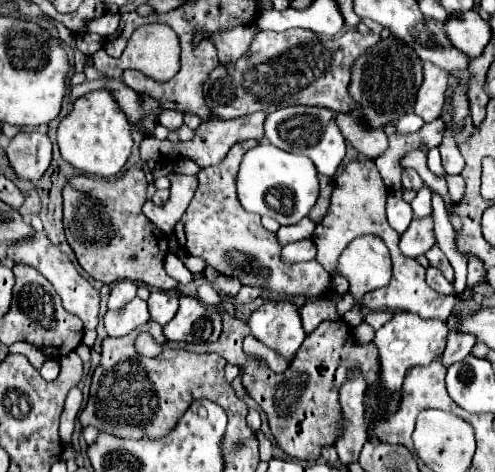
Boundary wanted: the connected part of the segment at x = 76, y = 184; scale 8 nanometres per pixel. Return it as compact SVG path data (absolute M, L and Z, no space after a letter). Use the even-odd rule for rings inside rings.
M132 166L124 172L124 176L106 180L106 178L88 178L88 176L74 176L64 186L64 226L66 226L66 238L72 246L80 266L84 272L104 284L112 284L118 280L134 280L144 282L150 288L162 288L162 290L174 290L178 282L170 278L164 270L164 258L168 254L168 236L160 232L144 214L142 206L146 202L146 190L148 180L142 170L142 166ZM92 196L102 204L102 212L110 218L110 224L114 228L114 238L108 244L84 244L74 238L70 220L74 216L74 208L80 198Z

